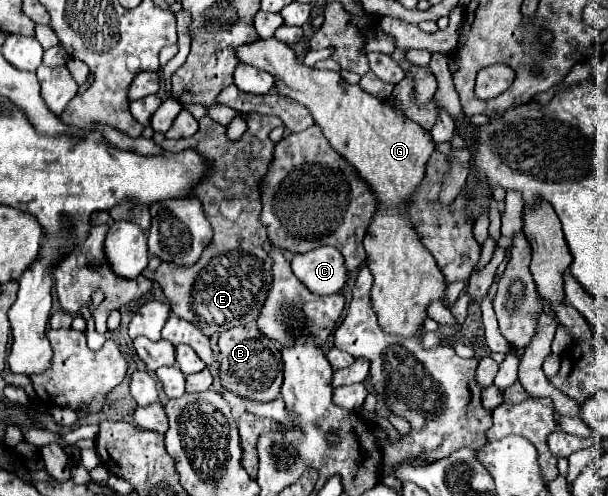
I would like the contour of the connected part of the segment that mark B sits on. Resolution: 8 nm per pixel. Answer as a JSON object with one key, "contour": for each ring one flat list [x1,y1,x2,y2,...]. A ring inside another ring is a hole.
{"contour":[[257,327,227,329,221,333,217,347,219,347,219,377,227,391,231,391,237,397,261,401,261,403,275,401,279,397,279,389,283,381,281,353,269,337,261,335]]}

